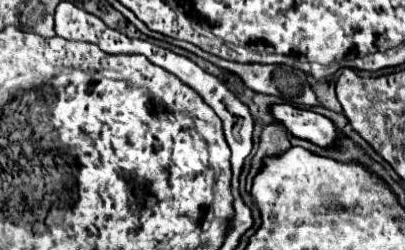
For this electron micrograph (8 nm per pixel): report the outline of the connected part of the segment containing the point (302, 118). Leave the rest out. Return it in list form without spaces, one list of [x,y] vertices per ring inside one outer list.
[[[275,104],[273,116],[285,124],[285,128],[303,140],[313,142],[319,148],[337,148],[337,128],[333,122],[311,110],[301,110],[291,104]]]

